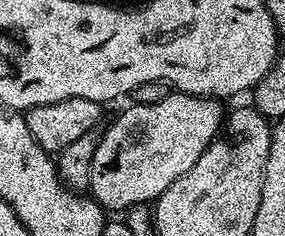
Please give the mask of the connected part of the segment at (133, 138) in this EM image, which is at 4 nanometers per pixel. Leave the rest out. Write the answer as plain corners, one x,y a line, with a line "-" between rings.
175,90
152,105
133,103
108,129
100,132
98,150
94,150
94,166
90,166
88,187
92,199
112,214
124,214
129,208
155,202
168,189
170,182
178,182
178,178
182,178
182,174
202,158
206,146
220,135
226,115
220,104
219,99
210,96
191,96

